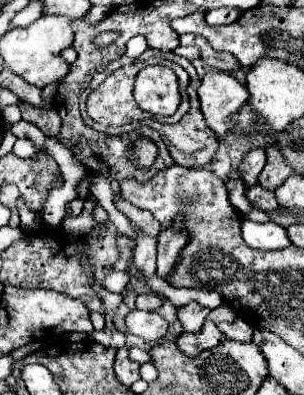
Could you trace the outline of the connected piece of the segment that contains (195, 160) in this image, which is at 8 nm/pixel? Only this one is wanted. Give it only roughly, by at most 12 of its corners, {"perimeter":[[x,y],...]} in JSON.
{"perimeter":[[171,52],[191,76],[189,112],[155,124],[173,160],[185,168],[211,162],[219,142],[199,110],[201,84],[191,60]]}

